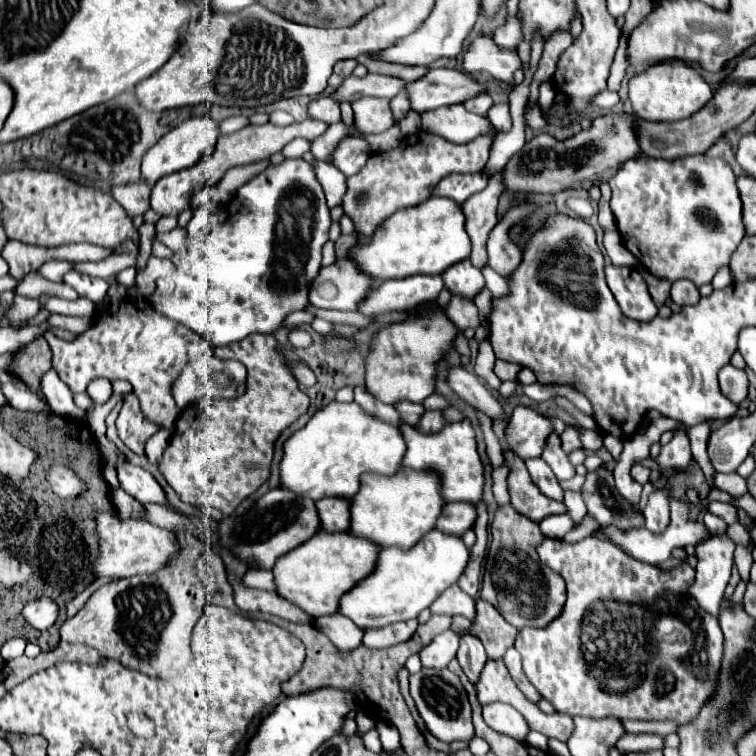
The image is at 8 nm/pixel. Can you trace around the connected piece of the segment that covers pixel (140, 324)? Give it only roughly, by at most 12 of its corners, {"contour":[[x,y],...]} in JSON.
{"contour":[[144,300],[118,304],[72,342],[44,334],[70,392],[98,376],[134,386],[164,428],[180,414],[170,386],[212,350]]}

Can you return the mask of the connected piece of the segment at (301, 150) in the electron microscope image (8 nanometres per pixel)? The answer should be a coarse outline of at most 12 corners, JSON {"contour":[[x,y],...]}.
{"contour":[[296,138],[284,146],[286,158],[302,158],[310,150],[310,142]]}

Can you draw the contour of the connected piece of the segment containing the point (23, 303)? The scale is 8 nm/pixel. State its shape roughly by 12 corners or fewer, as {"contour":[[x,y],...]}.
{"contour":[[14,296],[10,324],[20,328],[36,318],[38,299]]}

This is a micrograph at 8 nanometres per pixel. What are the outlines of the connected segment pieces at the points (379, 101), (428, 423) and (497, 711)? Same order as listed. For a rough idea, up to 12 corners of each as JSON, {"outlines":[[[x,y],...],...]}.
{"outlines":[[[386,98],[352,104],[354,128],[380,134],[394,124]],[[424,412],[420,432],[438,432],[444,426],[440,412]],[[486,704],[484,722],[524,742],[530,730],[508,704]]]}

